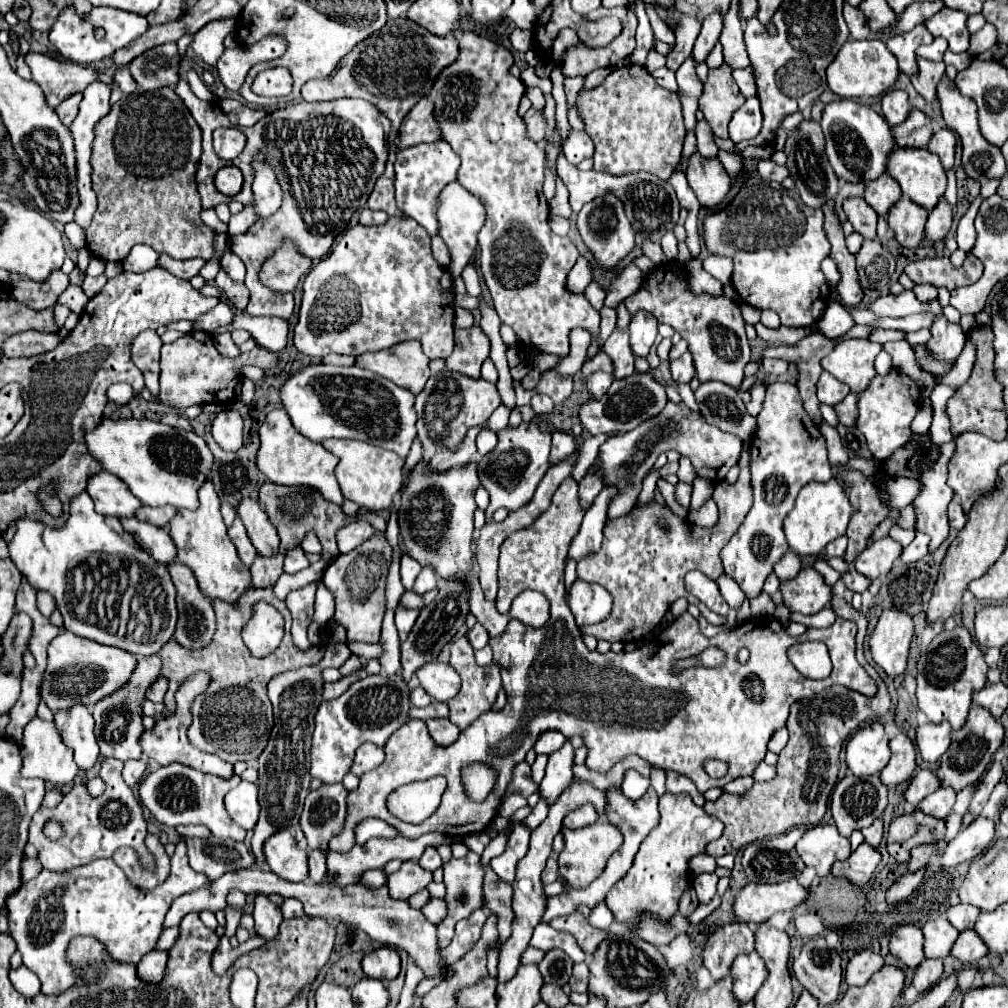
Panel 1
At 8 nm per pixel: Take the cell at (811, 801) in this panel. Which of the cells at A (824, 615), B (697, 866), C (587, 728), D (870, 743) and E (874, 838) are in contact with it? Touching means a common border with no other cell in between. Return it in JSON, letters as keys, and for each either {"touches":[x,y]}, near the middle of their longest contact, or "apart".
{"A":{"touches":[834,611]},"B":{"touches":[710,855]},"C":{"touches":[820,694]},"D":{"touches":[861,725]},"E":"apart"}

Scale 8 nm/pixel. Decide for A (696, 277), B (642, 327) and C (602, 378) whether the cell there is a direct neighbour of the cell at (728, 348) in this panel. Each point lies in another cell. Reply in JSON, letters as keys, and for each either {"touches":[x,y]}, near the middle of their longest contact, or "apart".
{"A":{"touches":[702,293]},"B":{"touches":[649,313]},"C":"apart"}

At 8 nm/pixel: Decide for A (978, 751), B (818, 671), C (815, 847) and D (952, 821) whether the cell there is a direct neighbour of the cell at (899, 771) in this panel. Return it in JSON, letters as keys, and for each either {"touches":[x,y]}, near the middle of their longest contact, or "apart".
{"A":"apart","B":"apart","C":"apart","D":"apart"}

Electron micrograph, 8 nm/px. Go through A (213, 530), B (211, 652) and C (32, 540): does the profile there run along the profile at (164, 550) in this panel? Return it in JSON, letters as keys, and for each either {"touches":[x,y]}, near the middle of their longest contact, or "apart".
{"A":{"touches":[173,542]},"B":"apart","C":{"touches":[139,544]}}

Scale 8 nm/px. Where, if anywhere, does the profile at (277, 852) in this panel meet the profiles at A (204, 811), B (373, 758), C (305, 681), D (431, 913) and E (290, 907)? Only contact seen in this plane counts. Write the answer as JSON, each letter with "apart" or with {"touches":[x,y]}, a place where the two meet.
{"A":"apart","B":"apart","C":{"touches":[268,838]},"D":"apart","E":"apart"}

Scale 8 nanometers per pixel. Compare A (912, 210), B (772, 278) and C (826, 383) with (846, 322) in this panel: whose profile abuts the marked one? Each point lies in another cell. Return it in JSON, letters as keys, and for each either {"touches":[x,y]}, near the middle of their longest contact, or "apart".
{"A":"apart","B":{"touches":[823,311]},"C":"apart"}

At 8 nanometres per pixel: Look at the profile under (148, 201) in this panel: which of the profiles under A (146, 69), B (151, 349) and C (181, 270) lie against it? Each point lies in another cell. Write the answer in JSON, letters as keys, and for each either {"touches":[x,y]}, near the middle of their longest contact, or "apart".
{"A":{"touches":[155,90]},"B":"apart","C":{"touches":[181,258]}}

